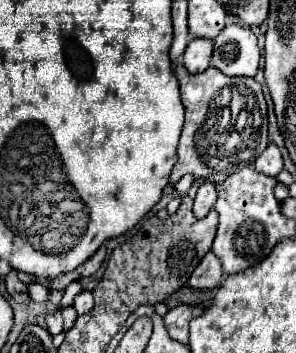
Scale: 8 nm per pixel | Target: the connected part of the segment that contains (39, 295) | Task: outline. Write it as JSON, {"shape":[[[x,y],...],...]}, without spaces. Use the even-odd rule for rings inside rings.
{"shape":[[[40,283],[30,285],[28,289],[30,289],[30,297],[32,297],[34,301],[38,301],[38,303],[46,303],[46,301],[50,299],[50,289],[44,287],[44,285],[40,285]]]}

